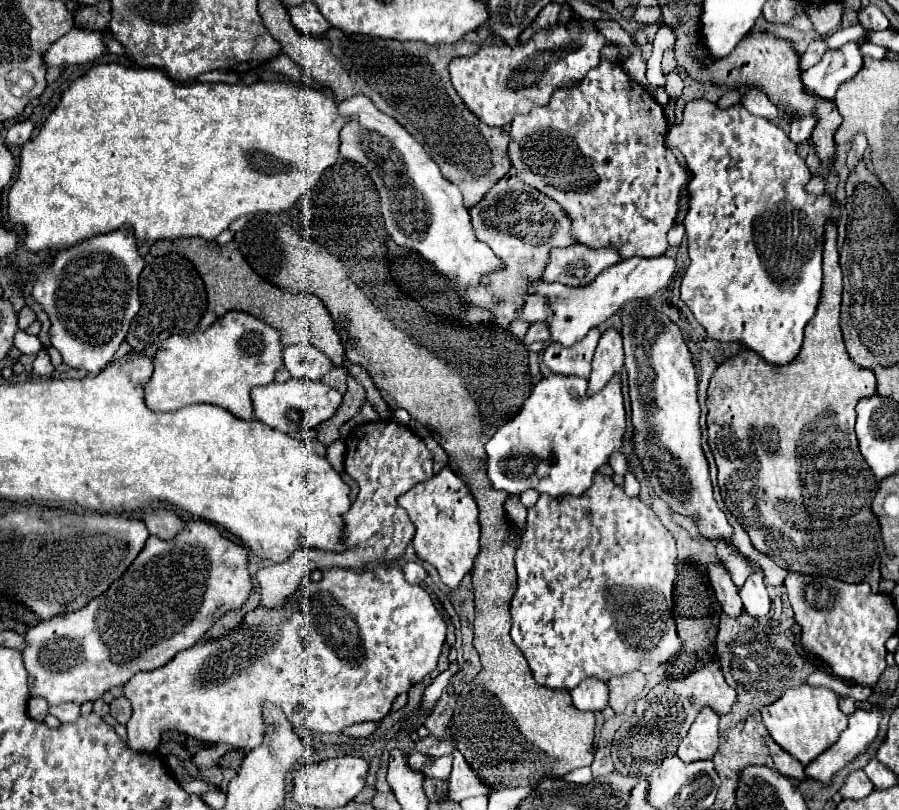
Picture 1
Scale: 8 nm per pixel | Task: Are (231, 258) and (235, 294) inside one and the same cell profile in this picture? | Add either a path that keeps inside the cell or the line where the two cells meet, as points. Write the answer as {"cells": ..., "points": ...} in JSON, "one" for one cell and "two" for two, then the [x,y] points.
{"cells":"one","points":[[226,275]]}

